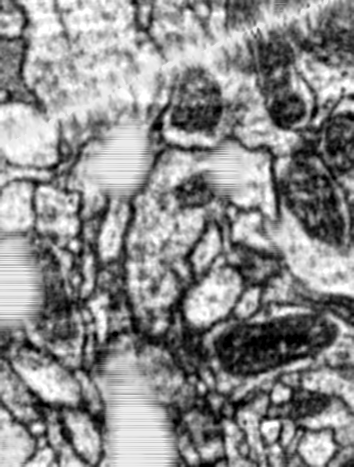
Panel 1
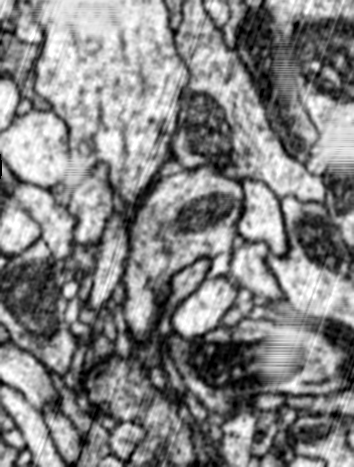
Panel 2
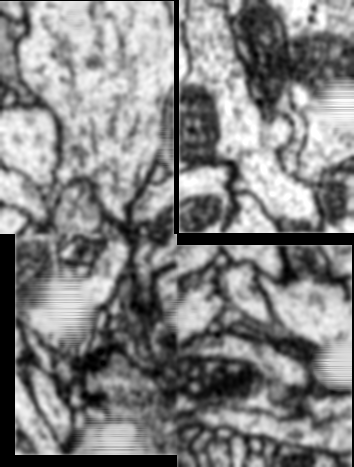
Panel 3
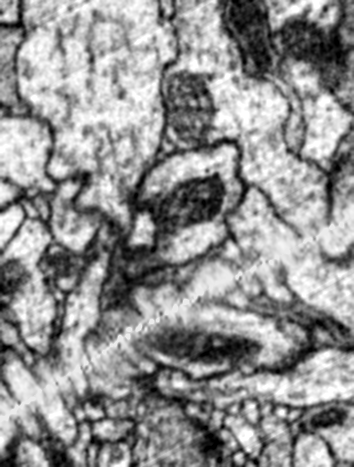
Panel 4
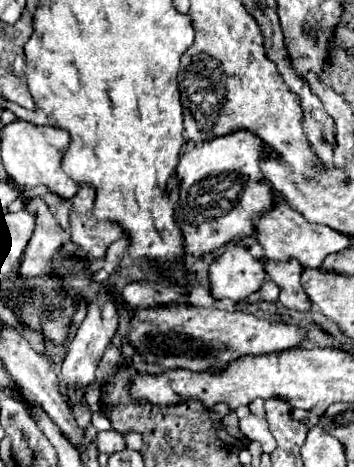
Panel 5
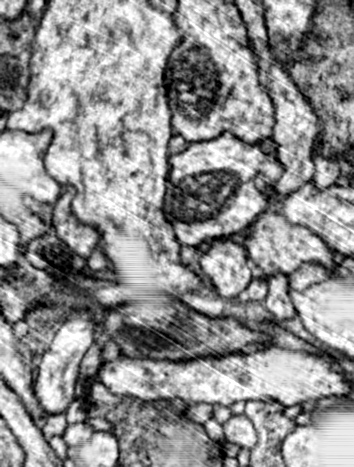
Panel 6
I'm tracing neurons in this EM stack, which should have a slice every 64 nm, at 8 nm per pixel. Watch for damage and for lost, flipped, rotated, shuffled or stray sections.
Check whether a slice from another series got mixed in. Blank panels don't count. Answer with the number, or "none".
none

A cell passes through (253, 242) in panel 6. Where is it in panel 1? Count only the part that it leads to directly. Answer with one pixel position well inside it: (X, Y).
(251, 171)

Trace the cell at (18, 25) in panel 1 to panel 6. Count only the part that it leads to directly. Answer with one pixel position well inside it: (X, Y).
(9, 1)

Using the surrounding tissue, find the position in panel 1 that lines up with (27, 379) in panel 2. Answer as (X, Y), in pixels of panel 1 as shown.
(37, 366)

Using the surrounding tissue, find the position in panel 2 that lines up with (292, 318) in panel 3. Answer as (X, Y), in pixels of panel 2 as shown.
(303, 302)

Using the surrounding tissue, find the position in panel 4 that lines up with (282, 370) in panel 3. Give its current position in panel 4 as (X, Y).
(299, 335)

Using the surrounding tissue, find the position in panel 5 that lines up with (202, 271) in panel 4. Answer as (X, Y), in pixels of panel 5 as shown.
(220, 267)

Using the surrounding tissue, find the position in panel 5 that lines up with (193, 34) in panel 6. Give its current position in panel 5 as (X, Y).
(200, 28)

